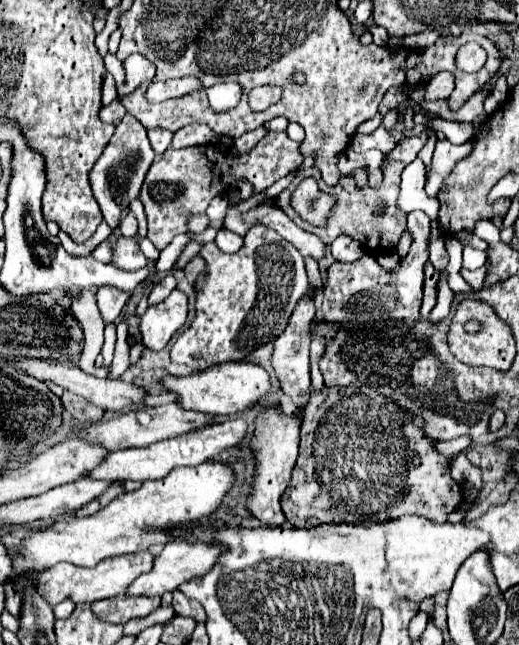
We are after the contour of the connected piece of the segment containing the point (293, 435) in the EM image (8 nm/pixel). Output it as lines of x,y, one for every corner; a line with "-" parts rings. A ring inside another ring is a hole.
279,408
263,412
255,422
255,436
253,436
253,450
257,456
257,478
255,478
255,492
249,500
251,514
265,526
283,526
285,516
281,510
281,494
289,486
291,472
295,468
295,460
299,454
299,426
301,418
297,414
285,416

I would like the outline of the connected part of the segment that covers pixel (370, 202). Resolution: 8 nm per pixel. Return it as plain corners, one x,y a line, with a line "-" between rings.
389,162
389,164
385,166
385,170
383,170
383,184
381,184
379,190
373,190
373,188
369,188
369,186
361,190
361,188
355,186
355,182
351,182
351,180
353,180
351,176
343,176
343,178
339,180
339,184
333,186
333,188
325,186
323,190
325,190
327,194
331,194
331,196
337,198
337,202
333,204
333,208
331,208
331,212
329,212
329,216
327,216
327,224
325,224
325,226
313,226
313,224
305,222
305,220
291,208
291,196
293,196
295,188
299,186
299,182
301,182
305,176
315,176
315,178
319,176
319,170
317,170
315,166
303,170
303,172
295,178
295,182
279,194
279,208
285,210
285,214
287,214
297,226
301,226
301,228
307,230
307,232
313,232
313,234
319,236
325,244
331,244
337,236
347,234
347,236
359,240
367,250
379,252
379,250
385,250
385,248
395,248
395,244
399,242
401,234
407,230
405,214
399,212
397,206
395,206
395,200
397,200
397,194
399,194
401,170
403,170
403,168
405,168
403,162

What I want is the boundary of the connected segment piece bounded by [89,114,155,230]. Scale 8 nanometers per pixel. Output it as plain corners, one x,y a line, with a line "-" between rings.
125,114
123,120
119,122
111,142
103,150
103,156
95,162
95,166
93,166
91,174
89,174
93,194
95,194
97,202
99,202
103,218
107,220
111,230
115,230
115,226
119,224
121,208
127,206
135,196
139,196
143,178
145,178
153,158
155,158
155,152
153,152
149,140
147,140
145,126
139,120
131,118
131,114

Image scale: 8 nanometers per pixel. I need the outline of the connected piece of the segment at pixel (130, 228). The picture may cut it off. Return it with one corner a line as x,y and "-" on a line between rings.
129,212
119,228
122,236
131,237
138,233
138,222
135,220
134,215

